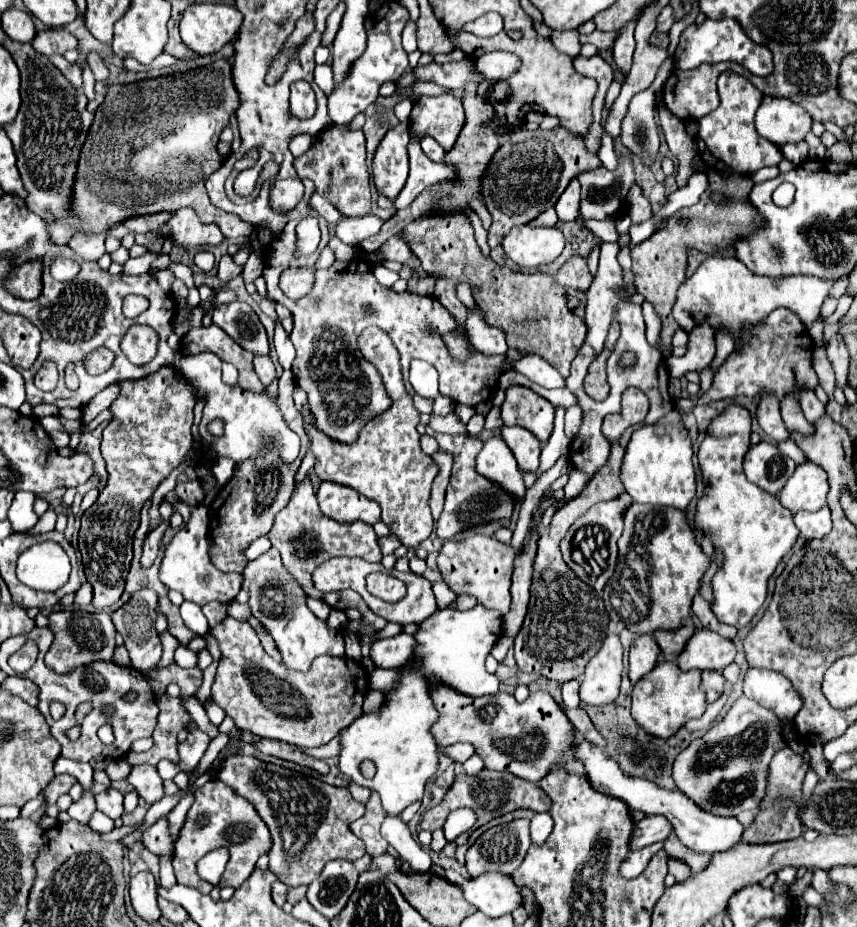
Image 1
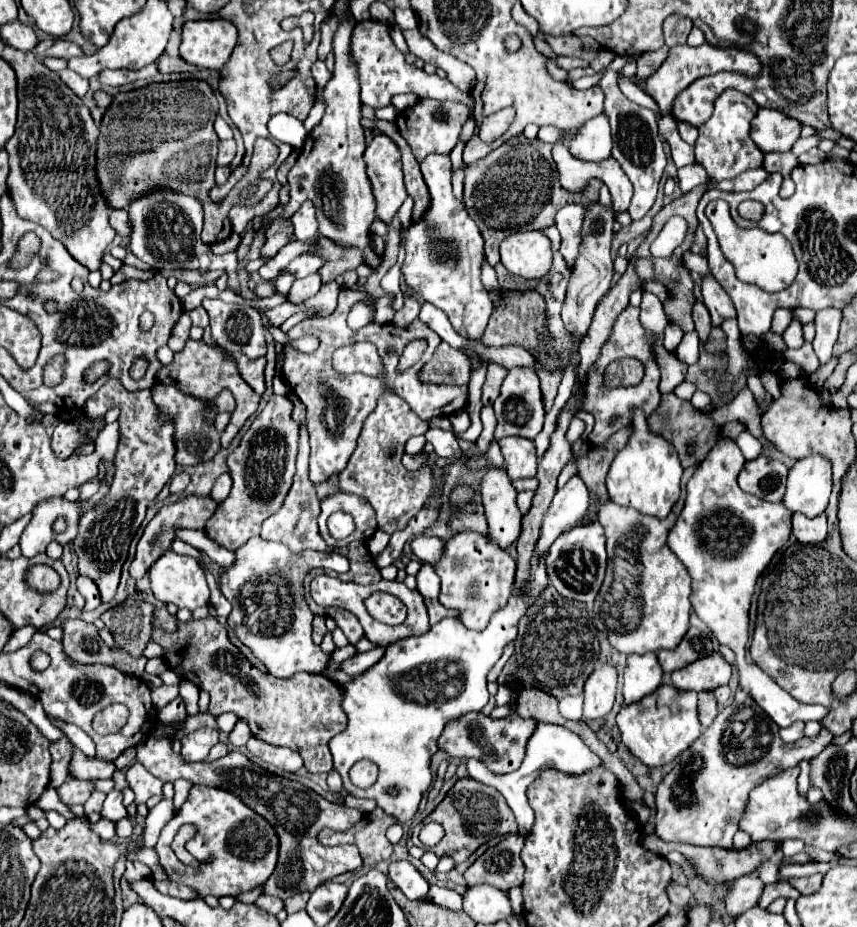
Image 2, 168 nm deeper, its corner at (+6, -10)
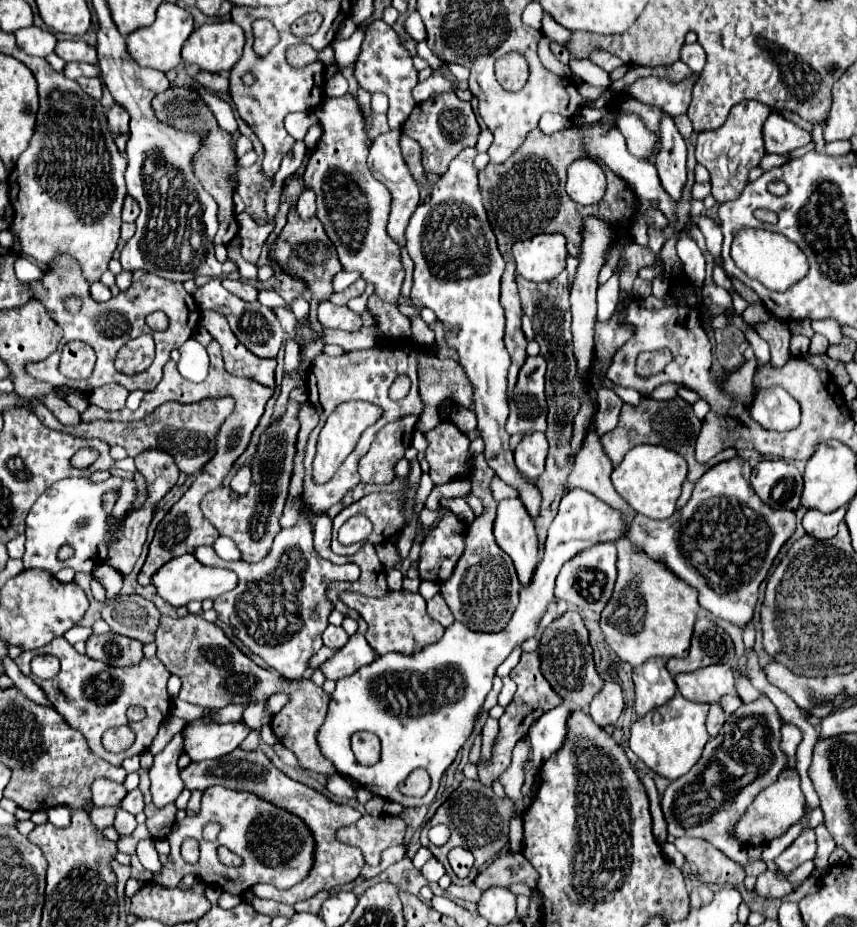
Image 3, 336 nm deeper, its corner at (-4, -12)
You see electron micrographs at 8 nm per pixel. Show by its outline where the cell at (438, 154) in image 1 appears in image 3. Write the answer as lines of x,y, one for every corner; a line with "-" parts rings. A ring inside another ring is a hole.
474,148
462,150
448,166
448,170
438,178
432,186
428,206
418,206
412,214
412,220
406,228
406,250
414,260
414,284
410,292
410,300
414,306
426,306
434,310
438,320
446,326
446,336
450,346
458,352
458,362
464,366
472,386
474,386
474,412
478,416
478,428
482,432
482,440
486,444
486,462
490,468
496,470
498,478
506,484
520,490
520,500
526,506
532,518
538,516
540,510
540,490
534,484
528,484
520,478
520,472
514,464
512,452
508,448
508,434
504,430
508,418
508,402
506,402
506,374
510,356
504,348
504,310
500,306
500,276
504,272
504,258
496,246
494,232
490,228
486,210
482,206
482,196
478,188
478,172
472,166
476,156

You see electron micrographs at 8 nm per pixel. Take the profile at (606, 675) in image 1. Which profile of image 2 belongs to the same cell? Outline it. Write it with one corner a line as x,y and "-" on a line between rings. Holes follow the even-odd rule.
610,664
598,666
584,686
584,720
606,716
614,706
616,670

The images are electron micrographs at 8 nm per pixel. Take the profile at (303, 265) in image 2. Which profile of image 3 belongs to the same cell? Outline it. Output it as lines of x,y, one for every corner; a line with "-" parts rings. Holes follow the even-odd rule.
298,296
298,298
294,298
294,302
290,304
290,308
292,308
292,312
294,312
294,316
296,316
296,328
300,326
300,322
302,322
302,318
308,314
308,302
302,298
302,296

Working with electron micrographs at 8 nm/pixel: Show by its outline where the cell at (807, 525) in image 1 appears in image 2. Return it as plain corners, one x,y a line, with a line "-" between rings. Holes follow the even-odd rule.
804,514
792,516
792,532
802,544
816,544
826,538
826,514
816,518
806,518

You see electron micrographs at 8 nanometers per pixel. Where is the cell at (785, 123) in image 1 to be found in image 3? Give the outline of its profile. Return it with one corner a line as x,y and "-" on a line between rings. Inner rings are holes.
772,112
768,116
762,134
764,134
766,152
776,152
776,154
788,154
796,148
806,146
812,140
810,132
786,120
780,112

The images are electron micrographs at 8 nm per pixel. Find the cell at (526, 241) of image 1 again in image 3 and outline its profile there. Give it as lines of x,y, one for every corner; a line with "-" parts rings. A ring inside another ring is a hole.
538,234
512,246
516,272
530,282
552,280
564,270
566,240
562,234

